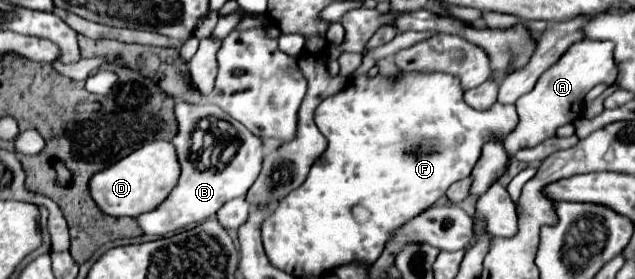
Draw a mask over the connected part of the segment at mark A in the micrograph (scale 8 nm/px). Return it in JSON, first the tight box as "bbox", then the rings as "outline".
{"bbox":[505,40,619,166],"outline":[[[581,40],[573,44],[549,70],[539,76],[533,90],[515,102],[519,112],[519,126],[505,140],[507,166],[519,150],[533,148],[543,140],[553,138],[559,126],[577,120],[577,108],[581,116],[583,98],[595,84],[615,84],[619,70],[613,60],[613,48],[615,44],[609,40]]]}

